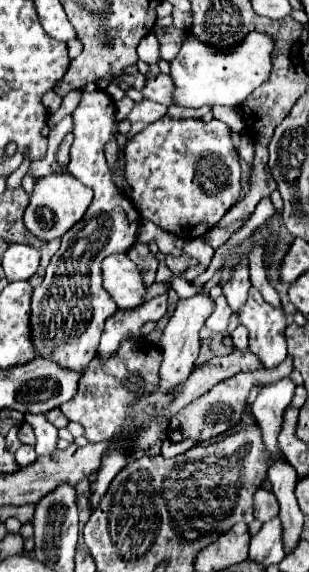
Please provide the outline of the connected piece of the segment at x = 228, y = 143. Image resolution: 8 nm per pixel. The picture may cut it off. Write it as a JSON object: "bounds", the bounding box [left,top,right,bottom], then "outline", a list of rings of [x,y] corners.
{"bounds":[126,116,240,240],"outline":[[[168,116],[152,122],[136,134],[126,146],[126,180],[132,188],[132,202],[140,216],[152,220],[162,230],[194,240],[214,228],[222,216],[236,204],[240,196],[240,164],[238,152],[230,138],[230,128],[216,120],[208,124],[202,120],[172,120]]]}

